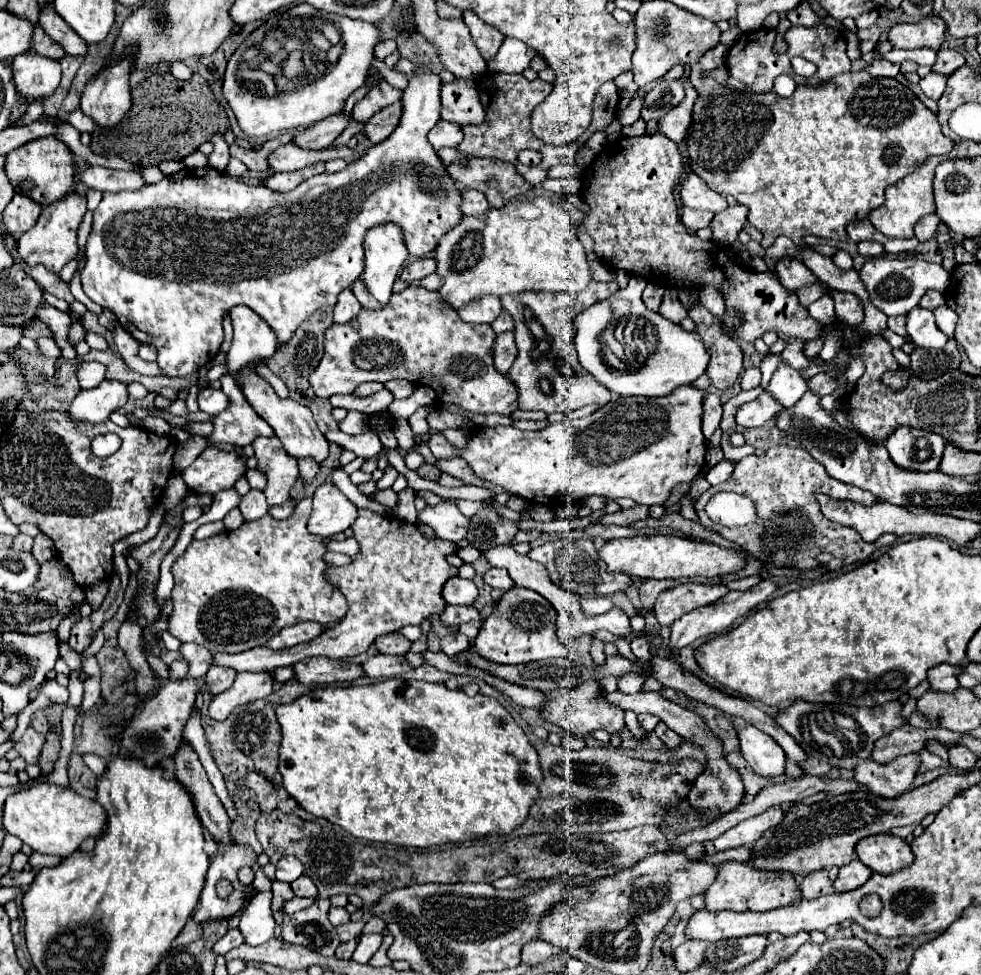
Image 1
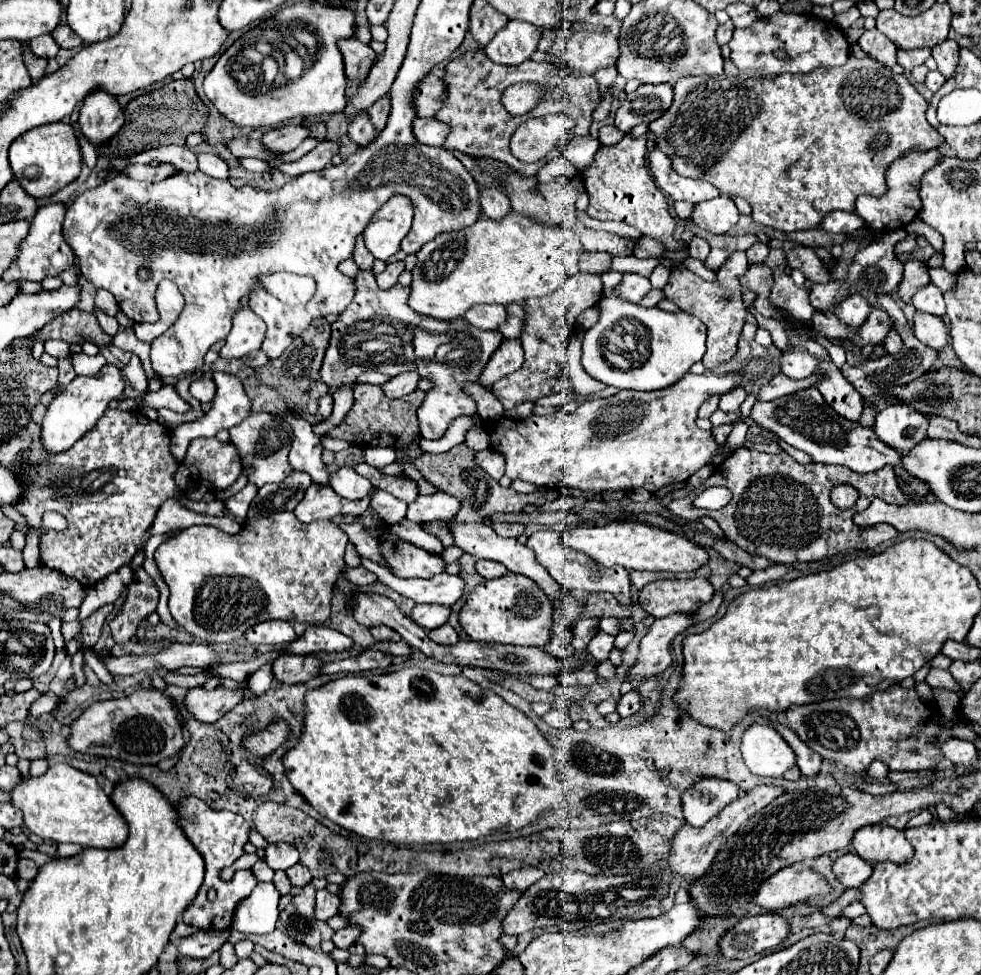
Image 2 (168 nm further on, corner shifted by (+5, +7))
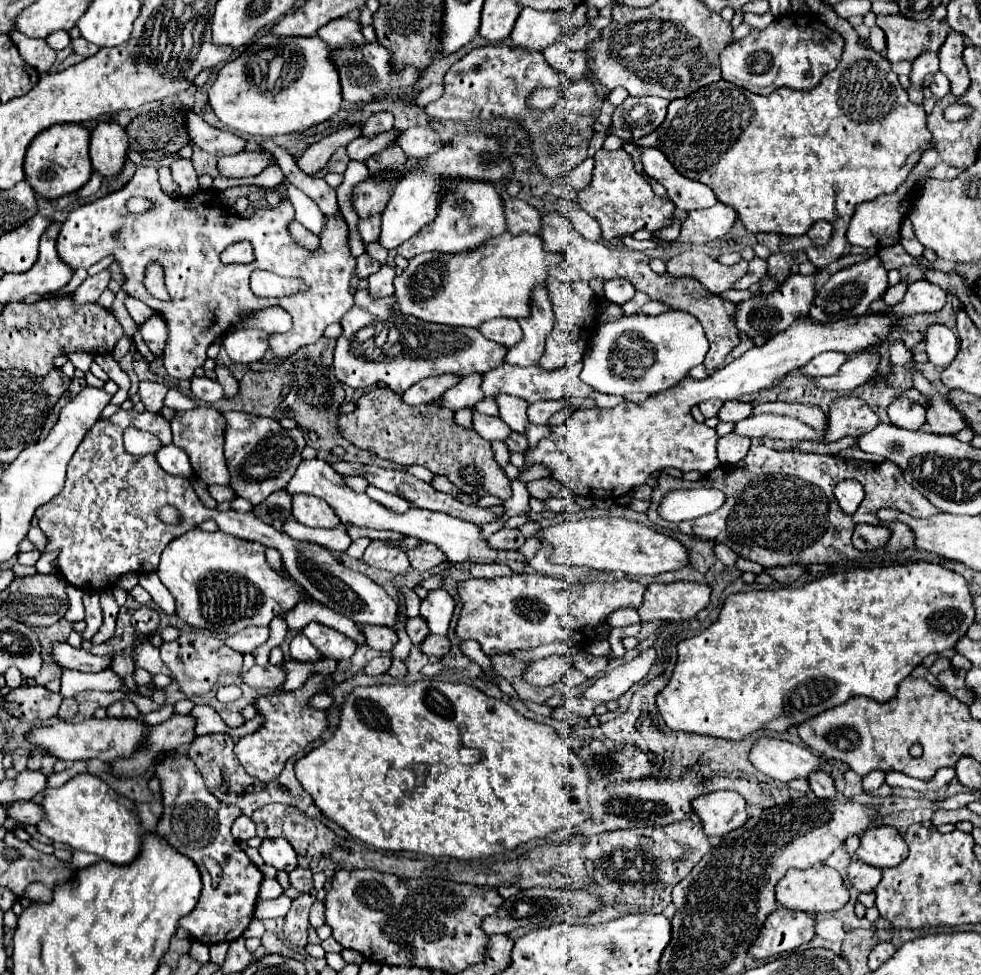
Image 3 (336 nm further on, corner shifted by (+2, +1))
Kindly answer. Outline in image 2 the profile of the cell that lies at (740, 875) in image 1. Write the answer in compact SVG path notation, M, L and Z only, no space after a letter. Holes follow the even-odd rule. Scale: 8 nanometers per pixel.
M793 863L765 879L755 893L753 903L767 911L775 911L779 907L789 907L797 901L811 901L827 893L831 893L831 887L819 873L801 863Z

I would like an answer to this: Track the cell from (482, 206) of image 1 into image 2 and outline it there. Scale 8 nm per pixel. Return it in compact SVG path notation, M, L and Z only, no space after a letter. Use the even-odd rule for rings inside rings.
M481 189L479 207L481 207L481 213L489 219L501 219L503 215L507 215L507 211L511 211L507 195L503 195L503 191L499 189Z

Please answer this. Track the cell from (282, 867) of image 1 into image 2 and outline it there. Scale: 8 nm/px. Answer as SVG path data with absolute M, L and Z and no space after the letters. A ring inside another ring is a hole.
M275 843L265 849L265 861L273 871L287 871L299 863L299 851L287 843Z

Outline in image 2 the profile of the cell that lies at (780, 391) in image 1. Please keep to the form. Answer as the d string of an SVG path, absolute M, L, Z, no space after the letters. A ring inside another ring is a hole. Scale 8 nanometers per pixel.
M781 353L779 373L789 379L807 379L817 369L817 359L809 353Z

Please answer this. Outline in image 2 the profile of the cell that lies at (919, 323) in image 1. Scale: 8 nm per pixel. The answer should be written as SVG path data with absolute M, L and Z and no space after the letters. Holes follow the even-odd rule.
M923 311L915 313L913 333L921 343L925 343L937 351L941 351L943 345L947 343L947 329L945 329L943 319L929 315L929 313L923 313Z

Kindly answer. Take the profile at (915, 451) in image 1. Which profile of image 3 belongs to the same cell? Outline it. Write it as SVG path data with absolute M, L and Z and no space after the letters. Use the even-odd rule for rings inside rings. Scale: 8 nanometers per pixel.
M898 397L888 407L888 417L894 425L904 429L920 429L926 421L926 409L908 397Z

